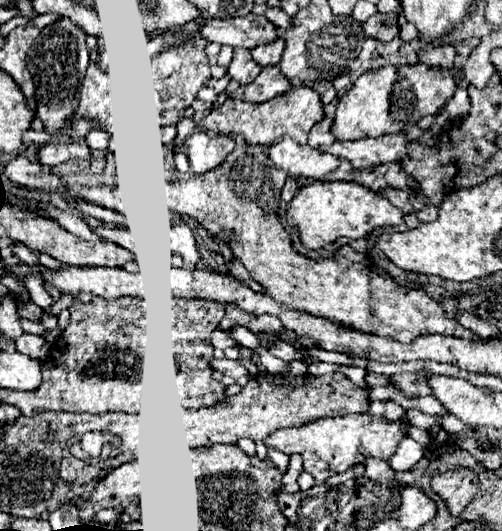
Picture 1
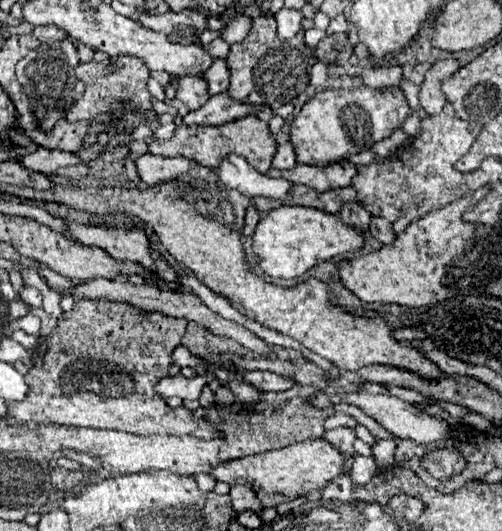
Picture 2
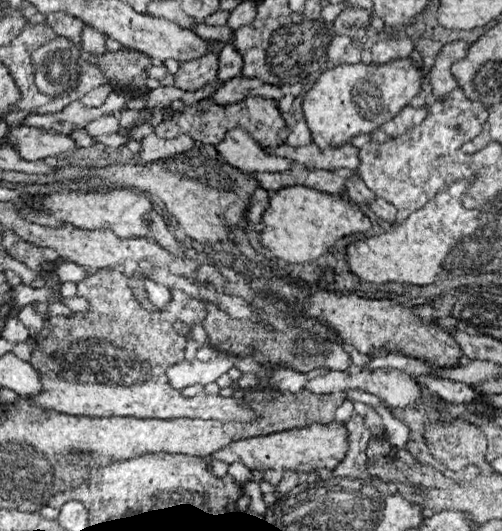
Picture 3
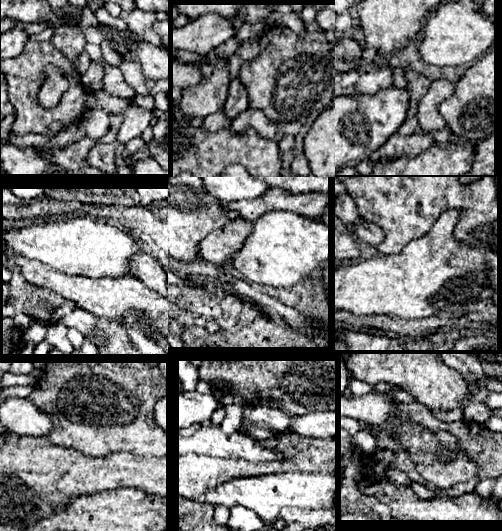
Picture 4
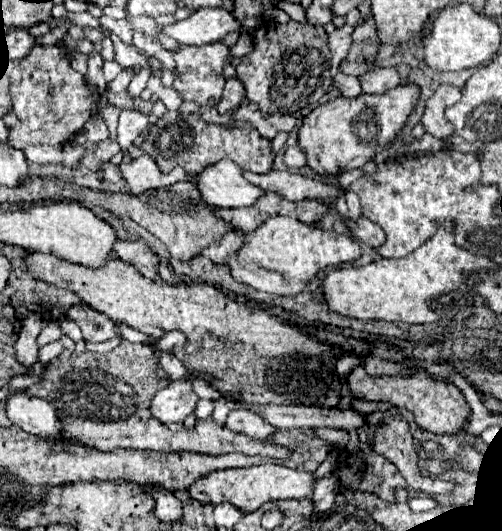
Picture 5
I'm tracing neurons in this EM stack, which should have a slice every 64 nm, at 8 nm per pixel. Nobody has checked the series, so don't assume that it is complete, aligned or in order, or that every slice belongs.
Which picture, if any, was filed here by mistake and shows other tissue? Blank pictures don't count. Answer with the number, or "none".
none

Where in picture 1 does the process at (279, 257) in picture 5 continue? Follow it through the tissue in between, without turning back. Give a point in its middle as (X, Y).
(323, 211)

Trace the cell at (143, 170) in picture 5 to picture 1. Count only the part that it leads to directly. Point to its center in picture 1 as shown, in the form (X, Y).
(204, 154)

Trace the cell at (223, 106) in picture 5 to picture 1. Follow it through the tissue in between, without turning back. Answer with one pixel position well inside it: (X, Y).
(270, 54)

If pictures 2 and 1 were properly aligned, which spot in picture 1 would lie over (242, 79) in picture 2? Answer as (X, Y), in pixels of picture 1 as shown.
(298, 50)

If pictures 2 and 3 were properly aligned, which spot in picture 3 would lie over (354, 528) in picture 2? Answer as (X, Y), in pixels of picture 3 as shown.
(369, 508)

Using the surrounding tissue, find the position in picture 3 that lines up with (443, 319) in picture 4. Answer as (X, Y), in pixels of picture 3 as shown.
(452, 284)

